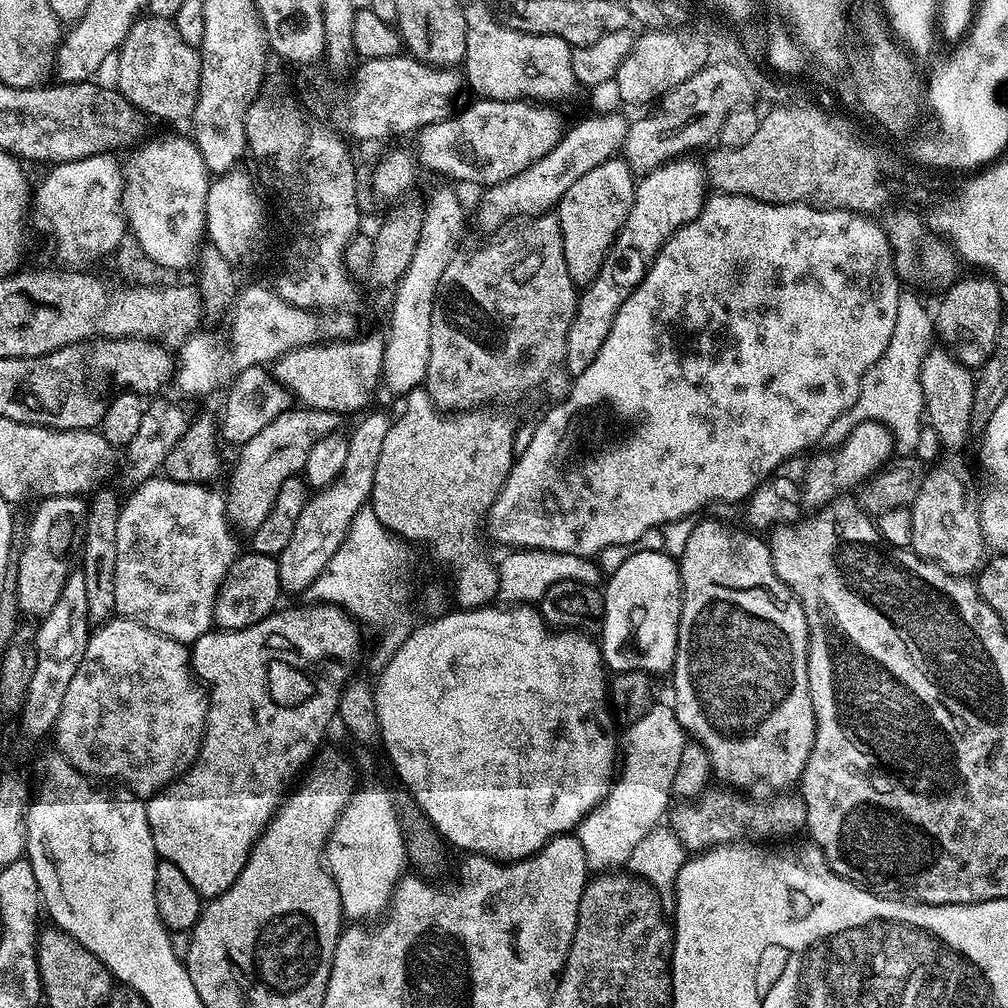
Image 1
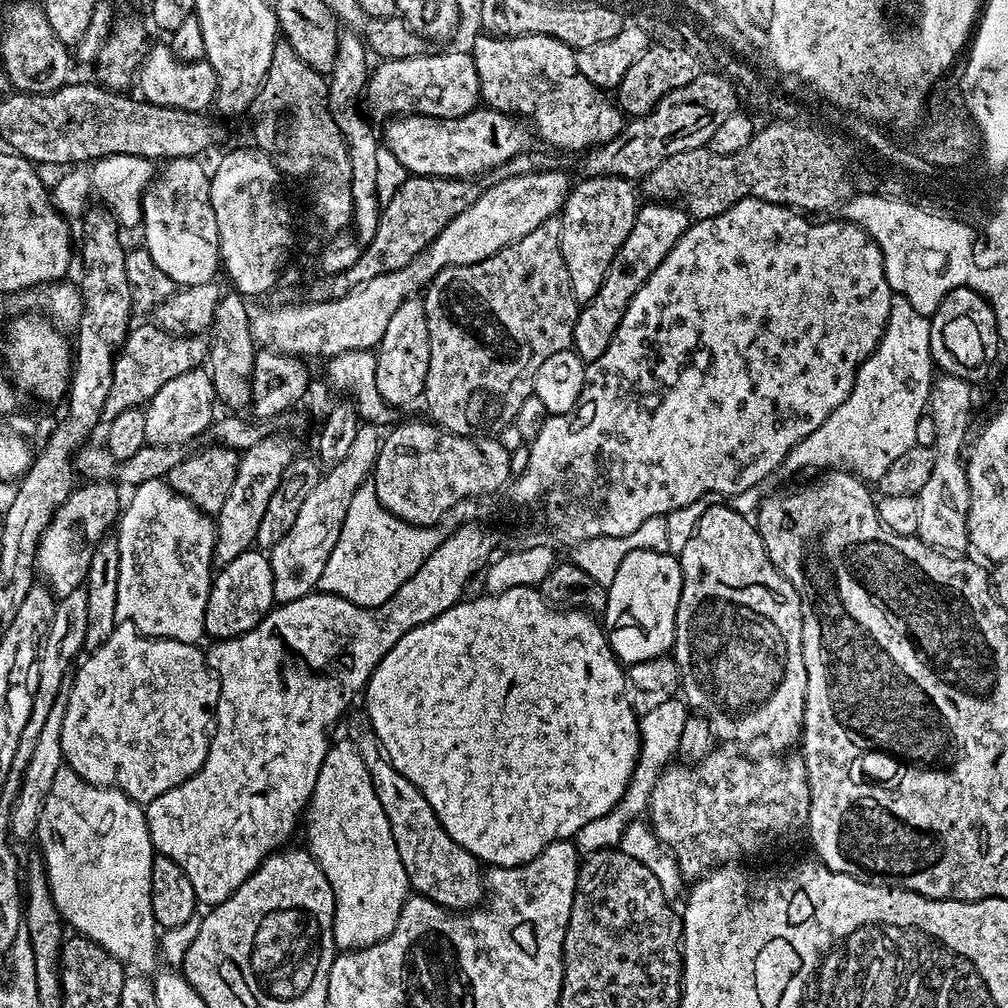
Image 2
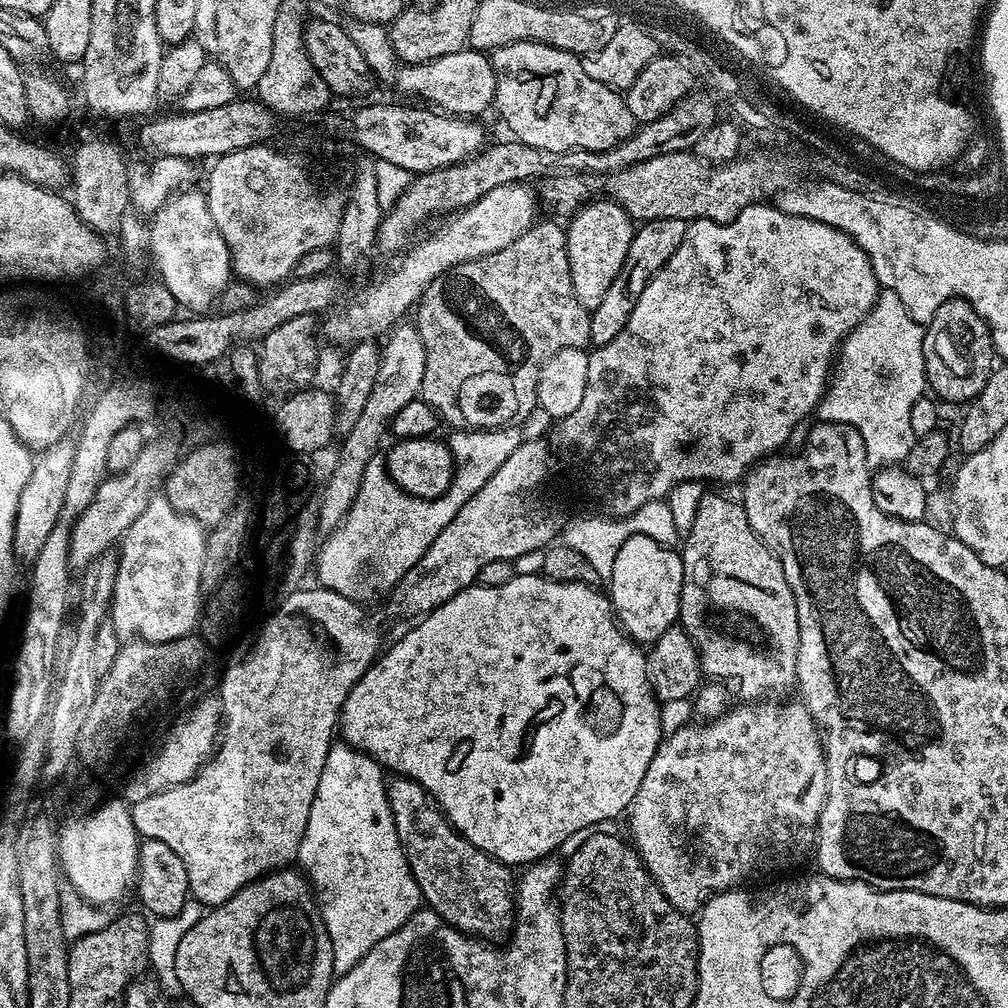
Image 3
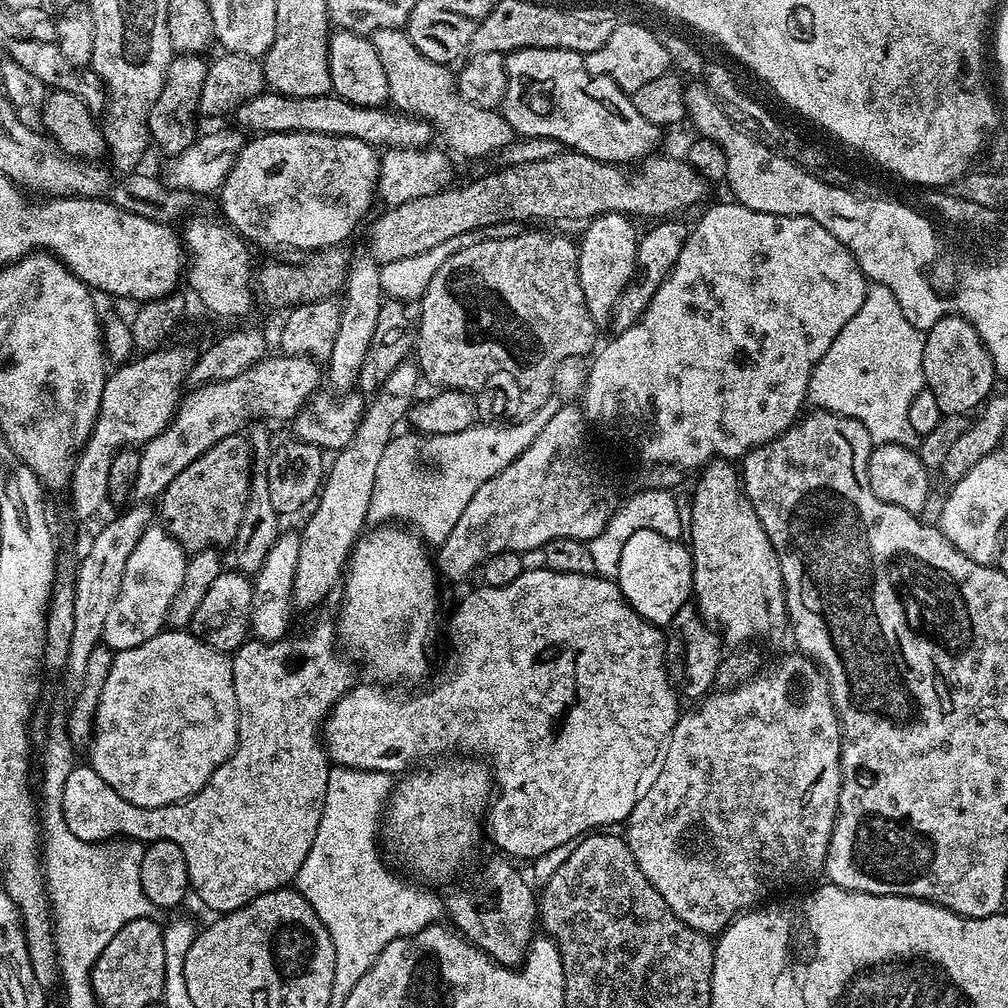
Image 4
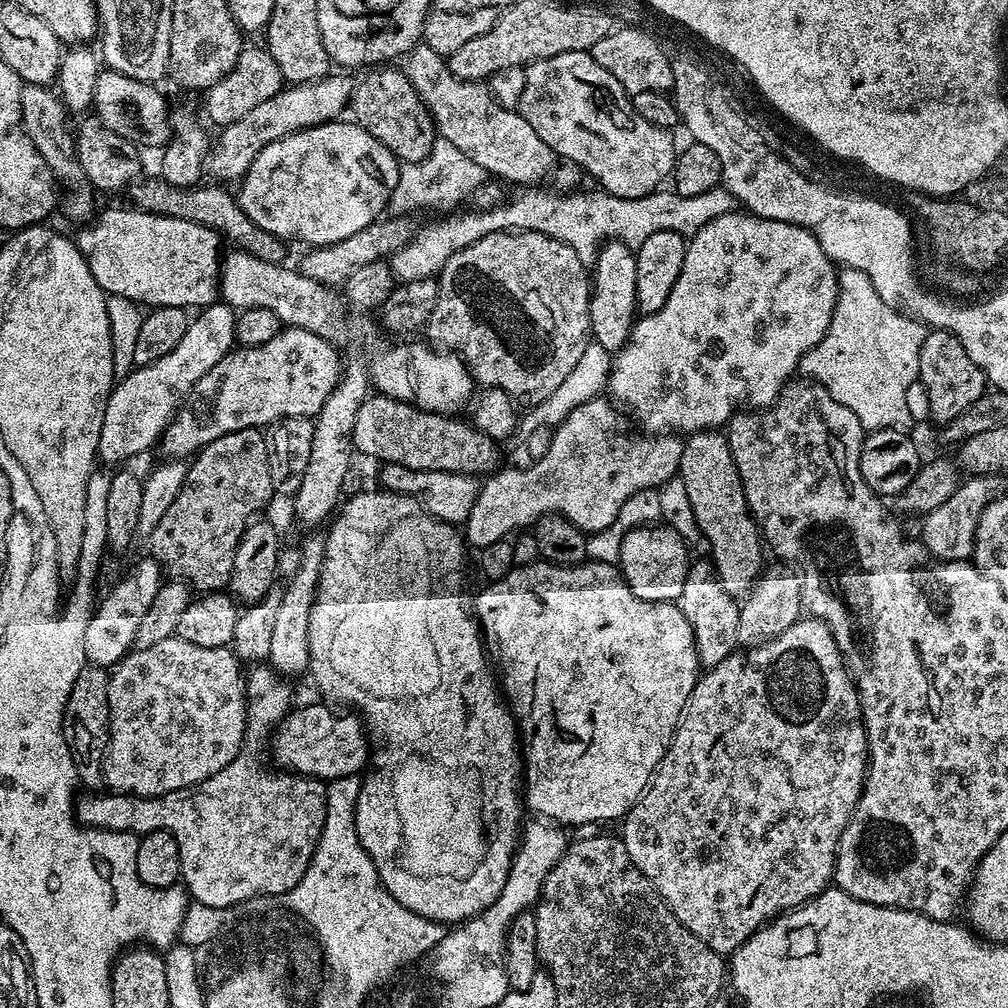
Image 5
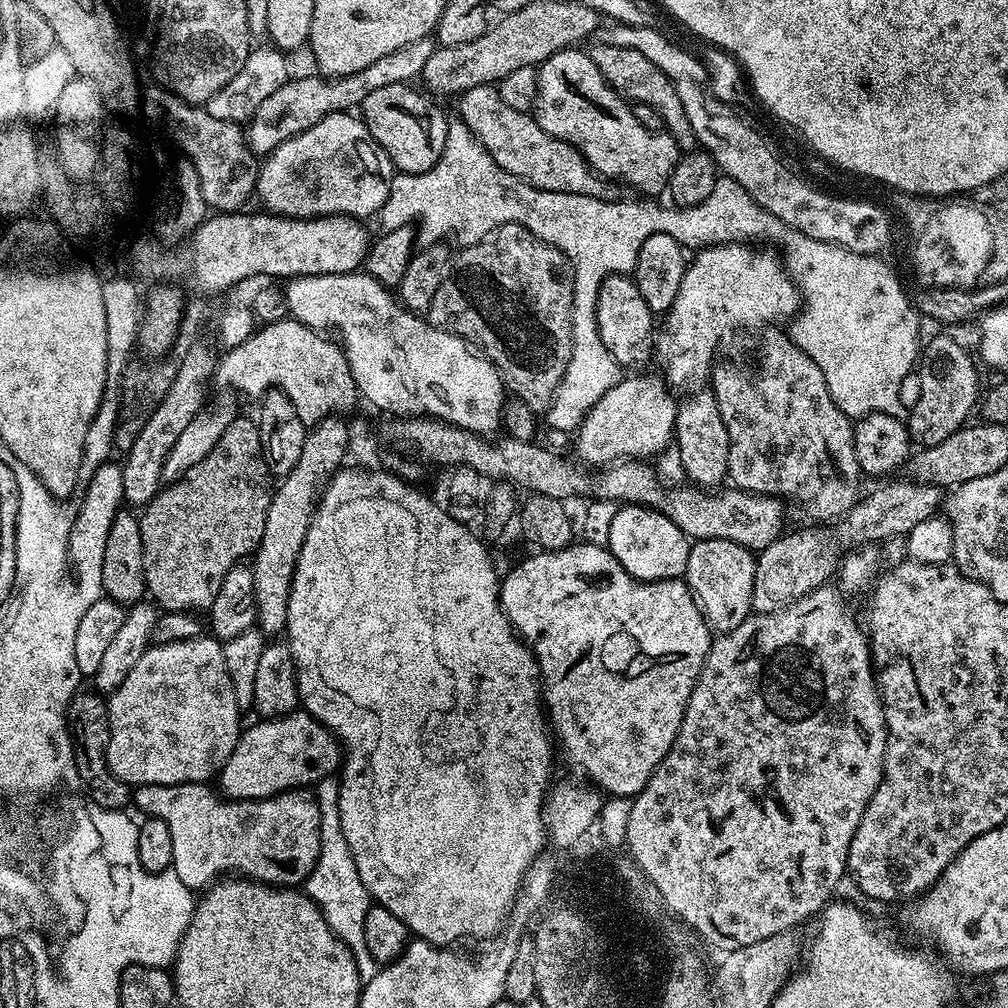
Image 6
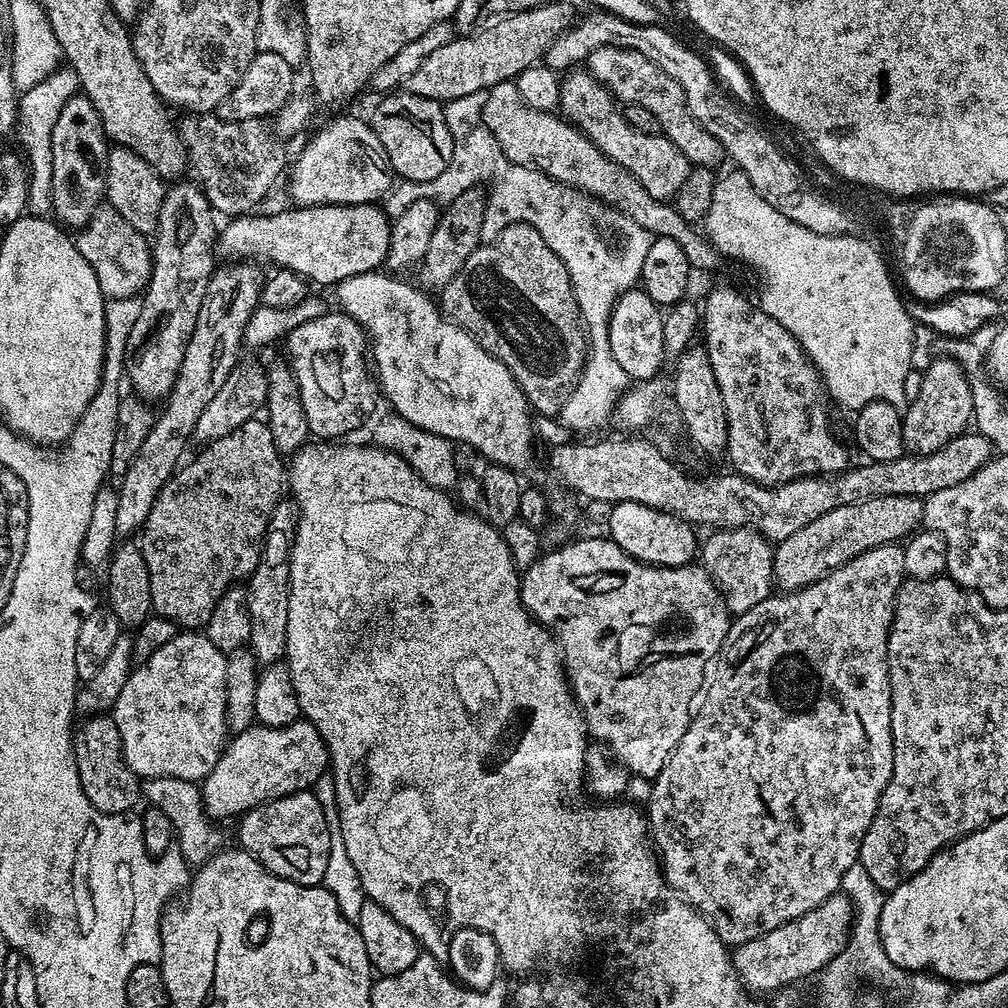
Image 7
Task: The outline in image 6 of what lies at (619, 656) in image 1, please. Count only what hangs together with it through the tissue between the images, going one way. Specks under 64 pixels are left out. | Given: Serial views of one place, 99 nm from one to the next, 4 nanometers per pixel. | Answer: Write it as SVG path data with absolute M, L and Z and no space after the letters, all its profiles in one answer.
M628 504L619 507L606 547L635 580L651 581L683 577L692 544L682 529L663 512L651 507Z

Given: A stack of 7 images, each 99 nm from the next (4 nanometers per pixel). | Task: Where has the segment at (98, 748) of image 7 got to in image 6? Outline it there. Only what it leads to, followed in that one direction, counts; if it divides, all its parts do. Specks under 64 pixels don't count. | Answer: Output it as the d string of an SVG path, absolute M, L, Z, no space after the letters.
M95 690L77 691L68 703L68 727L72 733L72 749L76 755L76 769L80 775L83 791L97 808L119 813L130 804L129 785L123 784L108 769L108 743L110 742L110 722L108 721L108 701Z

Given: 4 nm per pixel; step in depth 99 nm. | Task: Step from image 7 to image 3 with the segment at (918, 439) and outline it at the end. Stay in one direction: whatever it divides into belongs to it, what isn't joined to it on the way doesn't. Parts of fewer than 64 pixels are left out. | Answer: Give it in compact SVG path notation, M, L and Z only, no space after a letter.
M957 298L938 306L934 318L924 328L924 365L927 387L937 401L949 400L952 404L964 406L979 394L982 386L986 386L994 367L992 332L988 323L974 310L974 306L970 306L970 302Z

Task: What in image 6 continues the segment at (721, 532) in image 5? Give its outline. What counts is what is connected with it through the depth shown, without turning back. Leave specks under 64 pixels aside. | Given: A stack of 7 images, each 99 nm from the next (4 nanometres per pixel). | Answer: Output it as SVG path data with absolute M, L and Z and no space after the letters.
M711 390L696 392L685 404L681 403L677 407L674 446L680 450L678 463L685 467L687 479L693 485L705 490L716 490L729 479L730 438L726 434L726 422L722 422L722 414L718 410L716 396Z

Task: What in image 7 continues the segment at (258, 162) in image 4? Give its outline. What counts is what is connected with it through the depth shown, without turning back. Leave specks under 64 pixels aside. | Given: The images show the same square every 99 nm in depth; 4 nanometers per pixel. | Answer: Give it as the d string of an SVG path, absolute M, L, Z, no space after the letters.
M344 116L324 128L300 153L296 161L291 161L286 172L288 192L292 195L291 203L301 208L322 206L323 204L376 204L381 198L389 195L393 187L394 173L388 164L388 155L382 142L374 134L371 123L355 120L352 116Z

